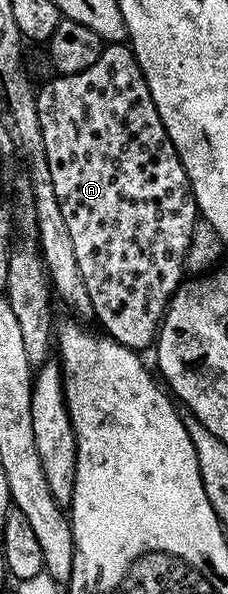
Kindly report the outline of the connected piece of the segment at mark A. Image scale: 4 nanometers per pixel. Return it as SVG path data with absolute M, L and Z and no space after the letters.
M97 64L77 74L53 77L53 82L42 85L36 92L38 108L38 124L42 124L42 141L46 143L46 160L50 164L50 180L54 184L54 196L58 196L58 208L62 208L62 217L66 219L66 229L70 232L70 240L74 243L74 256L78 259L78 270L82 272L82 282L86 284L86 292L90 292L90 302L95 321L104 325L103 333L113 338L118 344L137 352L155 343L160 323L168 311L168 302L172 294L186 278L186 255L192 243L192 233L198 221L196 201L186 176L186 168L182 168L182 160L174 148L168 135L168 129L158 116L158 108L150 96L150 88L142 76L140 67L104 66Z

